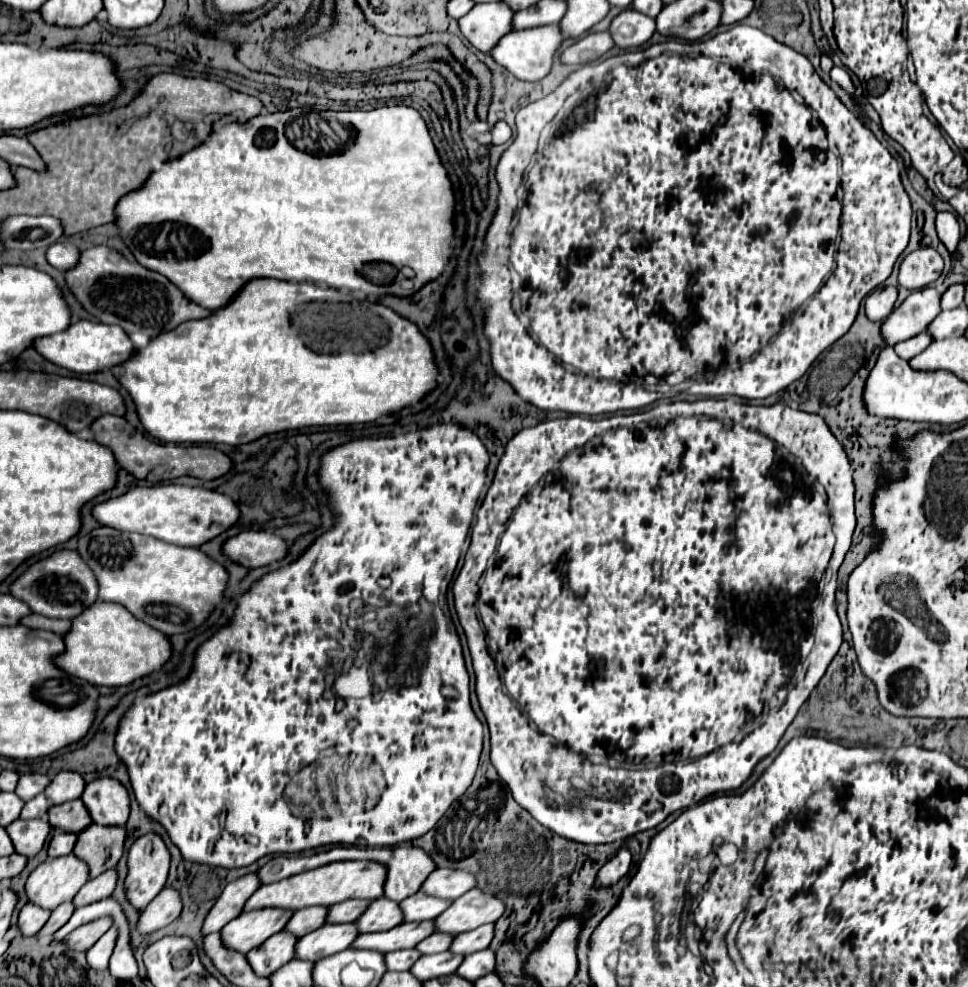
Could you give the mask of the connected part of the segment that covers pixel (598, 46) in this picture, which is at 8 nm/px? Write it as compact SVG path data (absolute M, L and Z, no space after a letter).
M609 31L589 33L583 39L579 39L577 43L573 43L571 47L567 47L561 55L561 61L563 63L579 63L579 65L591 63L591 61L597 61L599 57L603 57L613 47L615 47L615 41Z

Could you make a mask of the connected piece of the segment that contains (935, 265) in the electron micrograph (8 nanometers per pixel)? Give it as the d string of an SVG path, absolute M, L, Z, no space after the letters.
M921 247L909 253L899 269L899 285L907 289L921 289L939 279L943 271L943 257L933 247Z

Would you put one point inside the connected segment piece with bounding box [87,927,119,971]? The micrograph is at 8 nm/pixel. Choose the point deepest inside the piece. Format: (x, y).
(98, 956)

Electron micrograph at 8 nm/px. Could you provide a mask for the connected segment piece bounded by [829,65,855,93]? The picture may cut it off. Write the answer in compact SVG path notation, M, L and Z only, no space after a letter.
M835 65L829 75L831 75L831 79L837 81L847 93L853 93L853 91L855 91L855 89L853 89L853 83L851 83L851 77L847 75L847 71L845 71L843 67L837 67L837 65Z

